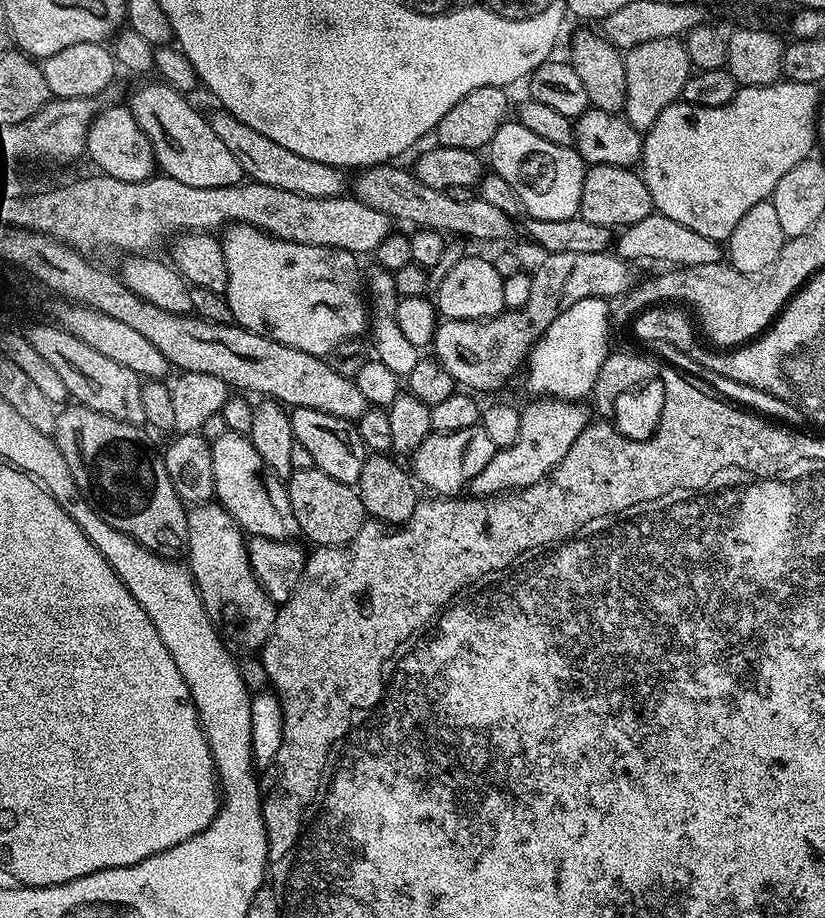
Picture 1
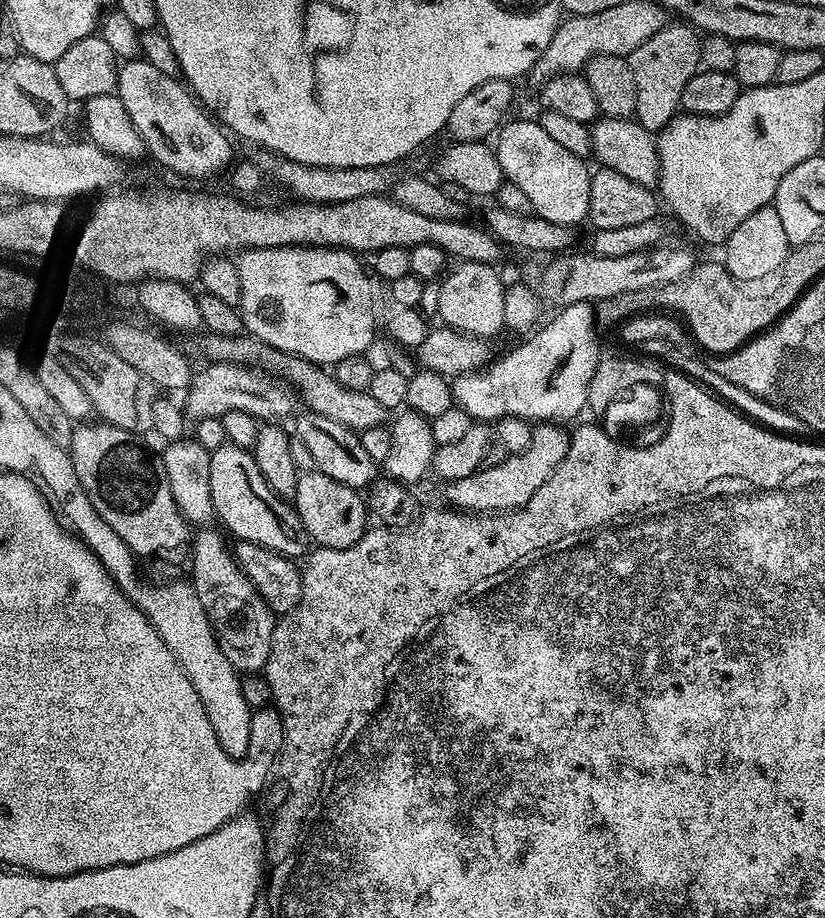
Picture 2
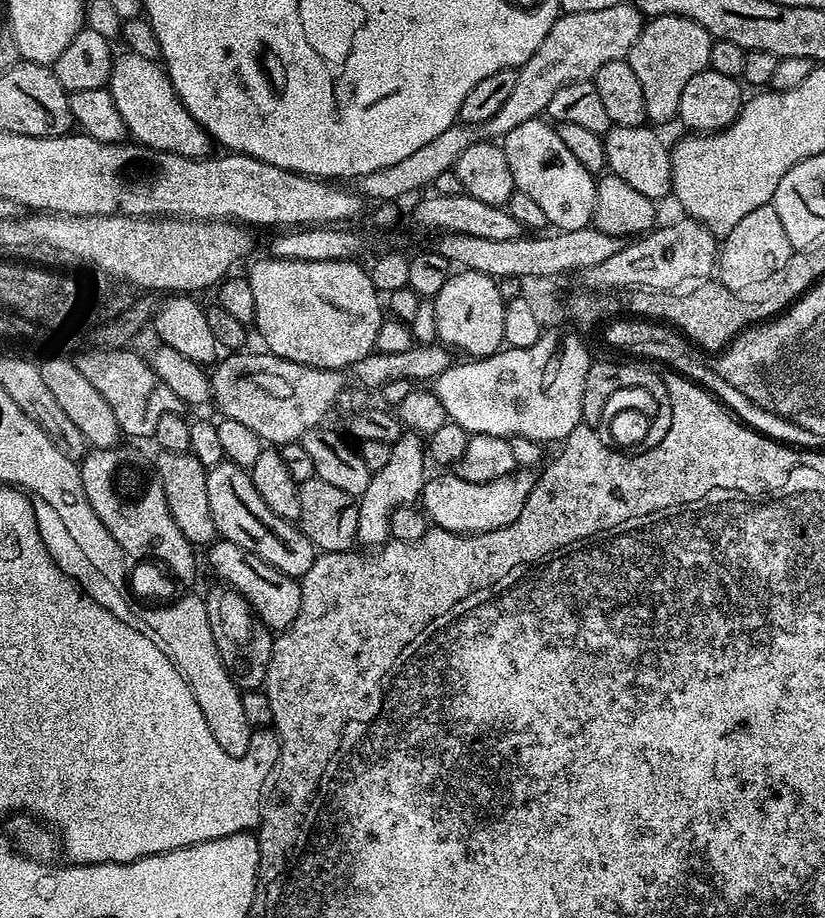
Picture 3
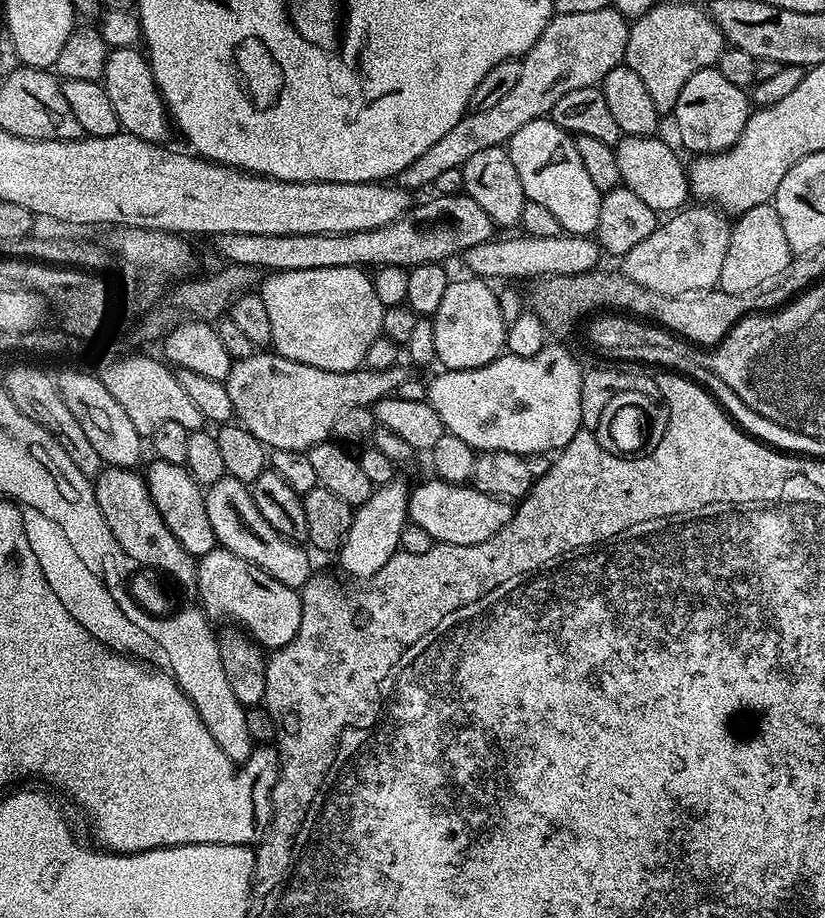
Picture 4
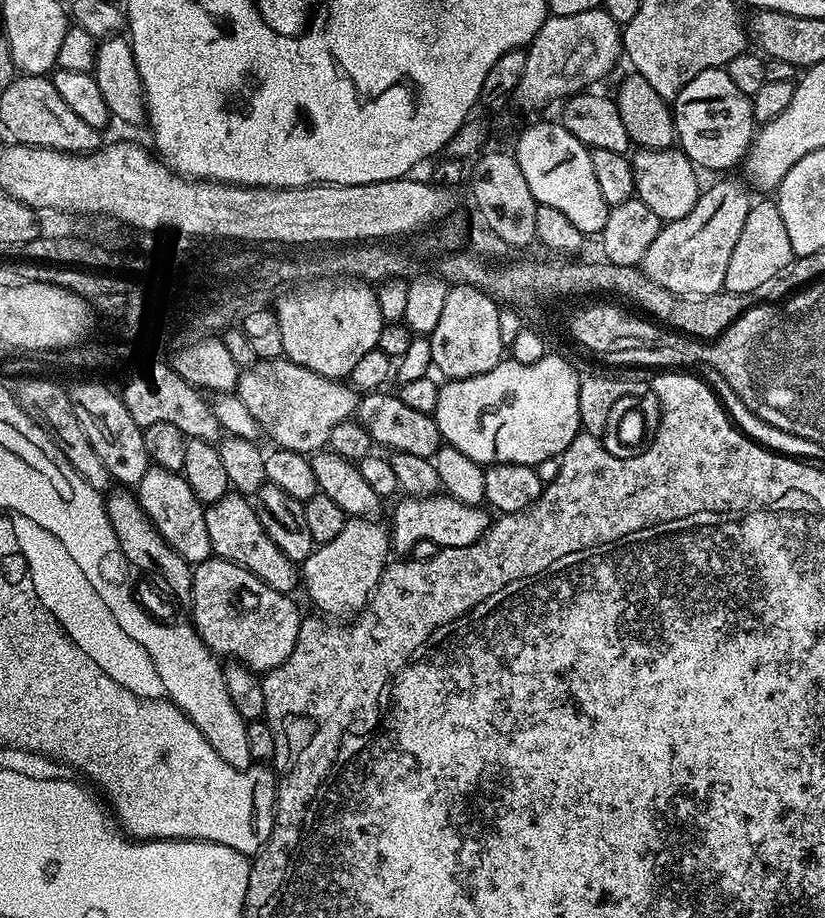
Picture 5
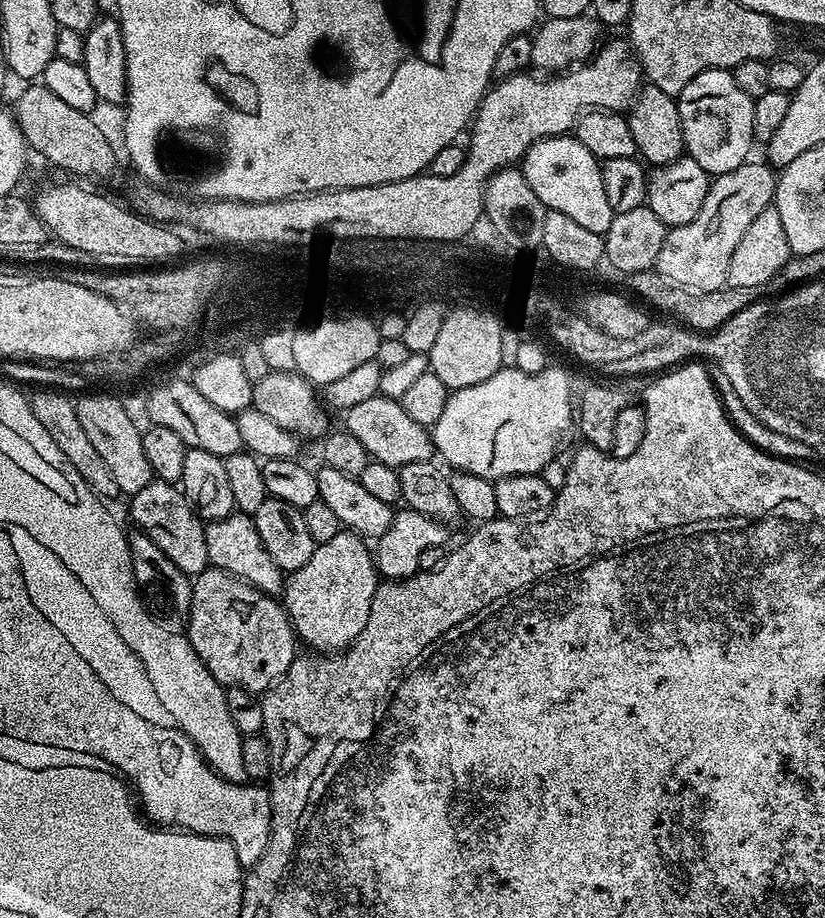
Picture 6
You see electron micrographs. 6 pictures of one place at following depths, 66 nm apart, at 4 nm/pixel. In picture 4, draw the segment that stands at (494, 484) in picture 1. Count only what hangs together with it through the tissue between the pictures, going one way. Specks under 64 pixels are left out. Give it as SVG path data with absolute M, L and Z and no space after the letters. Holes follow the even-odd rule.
M431 478L425 484L413 487L408 494L408 518L417 524L434 542L454 546L474 546L494 538L506 522L510 522L513 505L497 496L491 496L478 489L462 484L451 484L439 478Z

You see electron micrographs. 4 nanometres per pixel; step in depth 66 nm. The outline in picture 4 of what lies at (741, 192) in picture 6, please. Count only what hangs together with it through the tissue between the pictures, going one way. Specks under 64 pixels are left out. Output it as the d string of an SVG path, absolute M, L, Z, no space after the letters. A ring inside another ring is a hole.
M685 206L657 223L650 238L642 238L634 250L622 257L622 271L638 286L658 294L677 296L694 290L707 292L720 283L726 246L730 246L732 224L723 211L712 206Z

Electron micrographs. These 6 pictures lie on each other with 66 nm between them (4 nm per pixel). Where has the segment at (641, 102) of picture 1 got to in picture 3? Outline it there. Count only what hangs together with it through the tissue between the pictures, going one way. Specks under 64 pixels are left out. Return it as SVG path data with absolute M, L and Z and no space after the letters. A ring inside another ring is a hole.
M654 16L645 23L633 48L629 50L627 61L642 85L646 114L653 125L668 124L679 117L682 90L694 74L709 67L713 43L709 32L690 18Z

